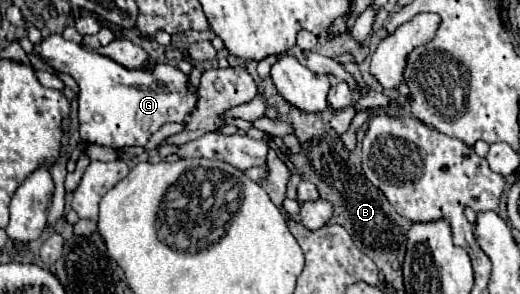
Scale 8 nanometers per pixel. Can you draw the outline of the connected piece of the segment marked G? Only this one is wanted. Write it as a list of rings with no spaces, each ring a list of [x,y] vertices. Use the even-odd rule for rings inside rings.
[[[50,35],[36,45],[36,55],[50,67],[68,73],[78,83],[78,119],[80,139],[112,149],[144,147],[152,133],[164,123],[186,119],[198,103],[198,91],[190,91],[190,77],[170,63],[156,63],[152,71],[120,67],[96,51],[86,51],[82,45],[66,41],[62,35]]]

